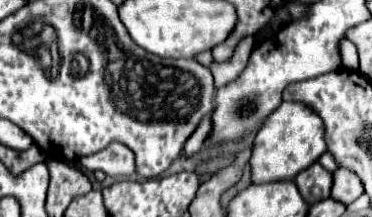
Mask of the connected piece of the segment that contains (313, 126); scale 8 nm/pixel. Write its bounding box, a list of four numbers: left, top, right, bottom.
[249,102,325,184]

